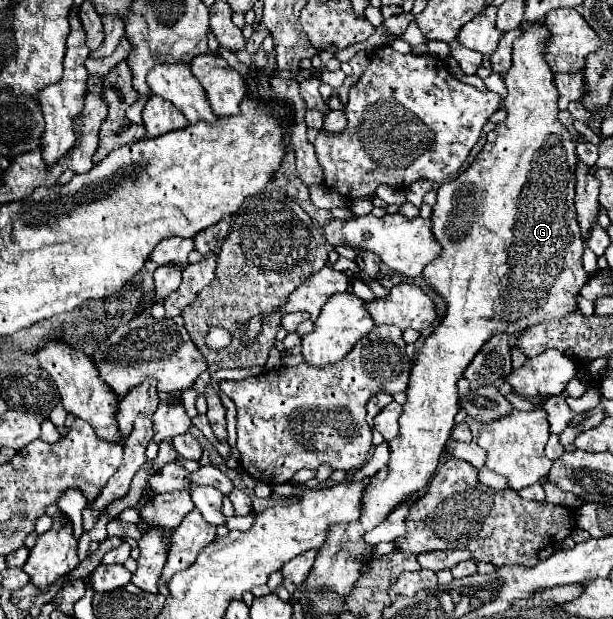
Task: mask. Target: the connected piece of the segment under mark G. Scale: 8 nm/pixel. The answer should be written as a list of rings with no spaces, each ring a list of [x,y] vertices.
[[[542,20],[538,22],[532,22],[528,28],[520,28],[522,34],[514,40],[514,52],[512,52],[512,68],[508,70],[506,74],[506,88],[508,88],[508,96],[504,98],[504,110],[508,112],[506,120],[502,124],[496,124],[496,128],[488,134],[488,140],[484,144],[484,148],[480,150],[480,154],[474,158],[474,162],[454,180],[450,182],[444,182],[438,186],[438,202],[434,204],[434,212],[432,212],[432,230],[434,230],[434,236],[436,240],[440,242],[442,246],[442,254],[430,262],[426,268],[424,268],[424,278],[426,282],[448,302],[448,310],[446,310],[446,316],[444,320],[440,322],[440,326],[424,340],[420,352],[418,352],[418,360],[414,362],[414,368],[412,368],[412,374],[410,374],[410,382],[408,382],[408,390],[406,390],[406,404],[402,406],[404,412],[400,416],[400,422],[402,422],[402,430],[400,434],[388,442],[388,448],[390,448],[390,460],[388,464],[378,470],[370,482],[366,484],[364,488],[364,496],[362,496],[362,514],[358,518],[358,522],[342,522],[338,526],[330,526],[330,534],[324,542],[324,546],[318,550],[318,556],[316,556],[316,562],[314,562],[314,570],[310,570],[310,582],[306,582],[306,586],[318,586],[318,590],[330,590],[330,592],[336,592],[338,596],[342,596],[344,600],[348,598],[348,594],[352,592],[354,588],[354,582],[366,574],[368,570],[368,562],[374,558],[374,546],[366,546],[366,542],[362,542],[364,534],[370,532],[374,526],[378,526],[382,520],[388,518],[388,514],[392,514],[410,494],[414,492],[424,492],[430,478],[434,476],[434,470],[438,466],[438,460],[440,460],[440,454],[450,438],[450,432],[454,428],[454,416],[458,414],[458,386],[456,382],[462,378],[466,366],[472,362],[474,354],[482,348],[482,344],[494,336],[494,334],[522,334],[522,330],[534,326],[534,324],[540,324],[542,320],[550,320],[550,318],[562,318],[570,312],[574,312],[578,306],[576,306],[576,294],[580,292],[580,288],[588,282],[588,276],[582,268],[582,252],[584,252],[584,240],[580,236],[580,228],[578,228],[578,222],[576,222],[576,210],[574,210],[574,184],[576,184],[576,178],[574,178],[574,168],[576,168],[576,142],[574,138],[570,136],[570,132],[566,130],[566,126],[556,118],[558,116],[558,90],[554,86],[554,74],[548,66],[548,62],[544,60],[544,50],[546,50],[546,42],[550,40],[550,32],[548,28],[544,26]]]

